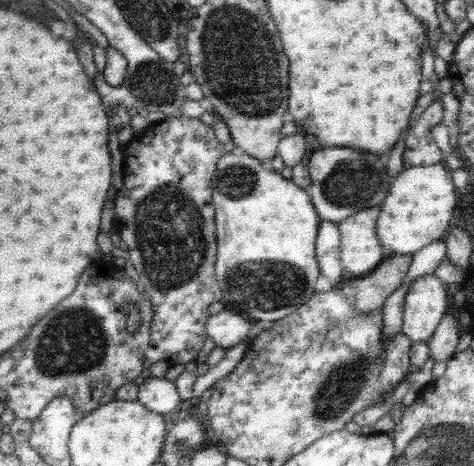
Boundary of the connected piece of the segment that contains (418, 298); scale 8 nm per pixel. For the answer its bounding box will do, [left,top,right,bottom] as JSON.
[401,274,453,343]

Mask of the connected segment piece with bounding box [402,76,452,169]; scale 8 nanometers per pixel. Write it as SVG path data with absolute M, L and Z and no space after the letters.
M445 76L436 83L435 99L426 109L418 109L411 116L410 127L404 135L404 169L418 165L433 165L444 161L444 156L432 136L432 129L442 125L444 108L442 96L452 90L451 78Z

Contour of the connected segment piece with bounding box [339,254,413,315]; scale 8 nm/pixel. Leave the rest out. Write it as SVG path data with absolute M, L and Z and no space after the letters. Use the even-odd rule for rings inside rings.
M410 254L388 255L367 276L346 278L339 287L356 299L356 311L368 315L382 307L386 297L404 282L412 260L413 255Z

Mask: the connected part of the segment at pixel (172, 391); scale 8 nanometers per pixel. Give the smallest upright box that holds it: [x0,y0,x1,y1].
[139,375,183,414]

